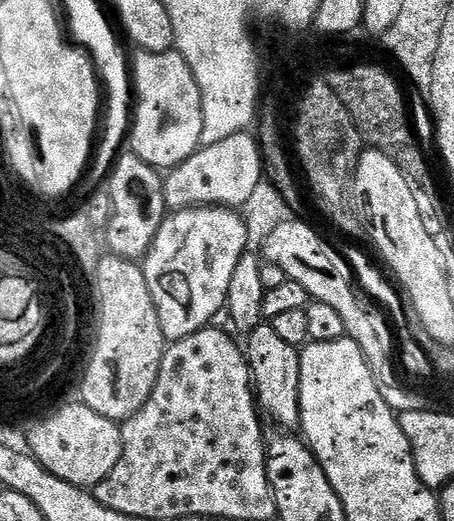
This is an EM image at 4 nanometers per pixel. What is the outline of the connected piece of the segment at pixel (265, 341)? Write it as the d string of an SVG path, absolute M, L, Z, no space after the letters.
M262 322L247 337L246 355L248 357L248 368L252 371L252 386L256 393L256 403L259 411L265 417L268 416L276 424L281 424L281 429L296 430L300 426L300 354L301 349L290 346L274 330L270 322Z

